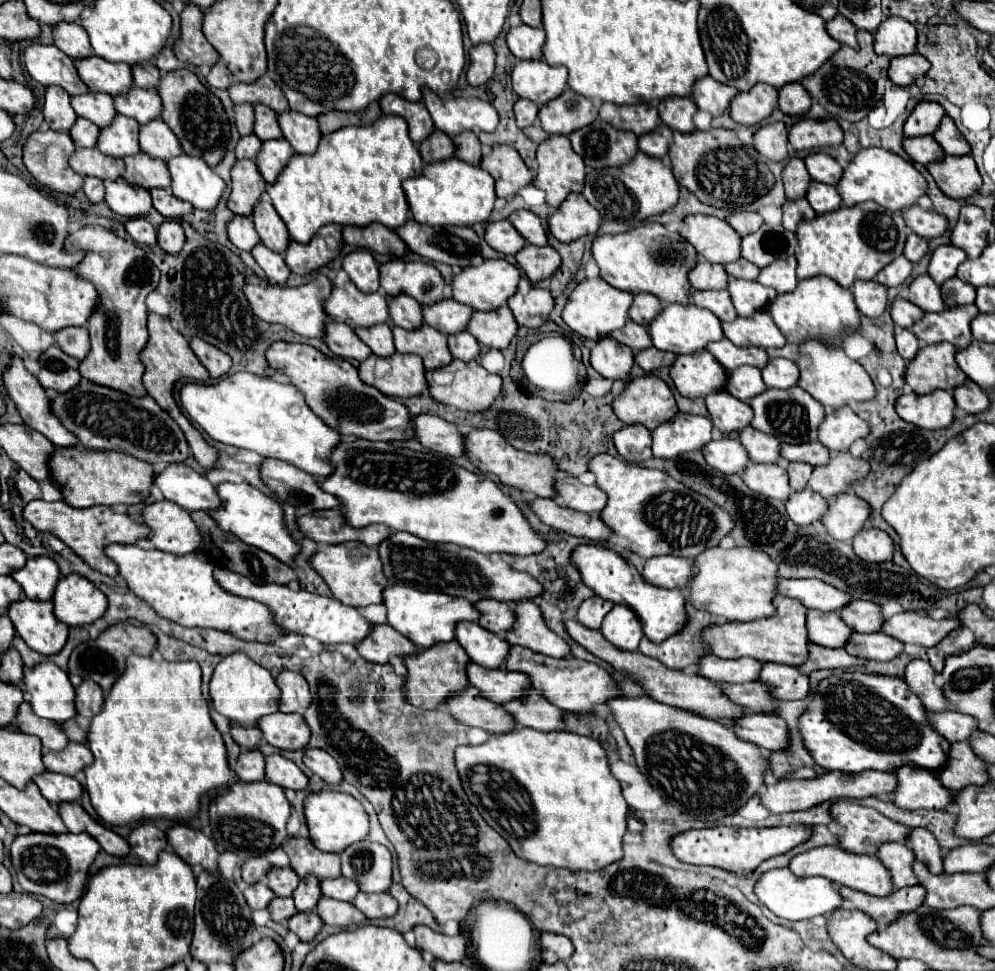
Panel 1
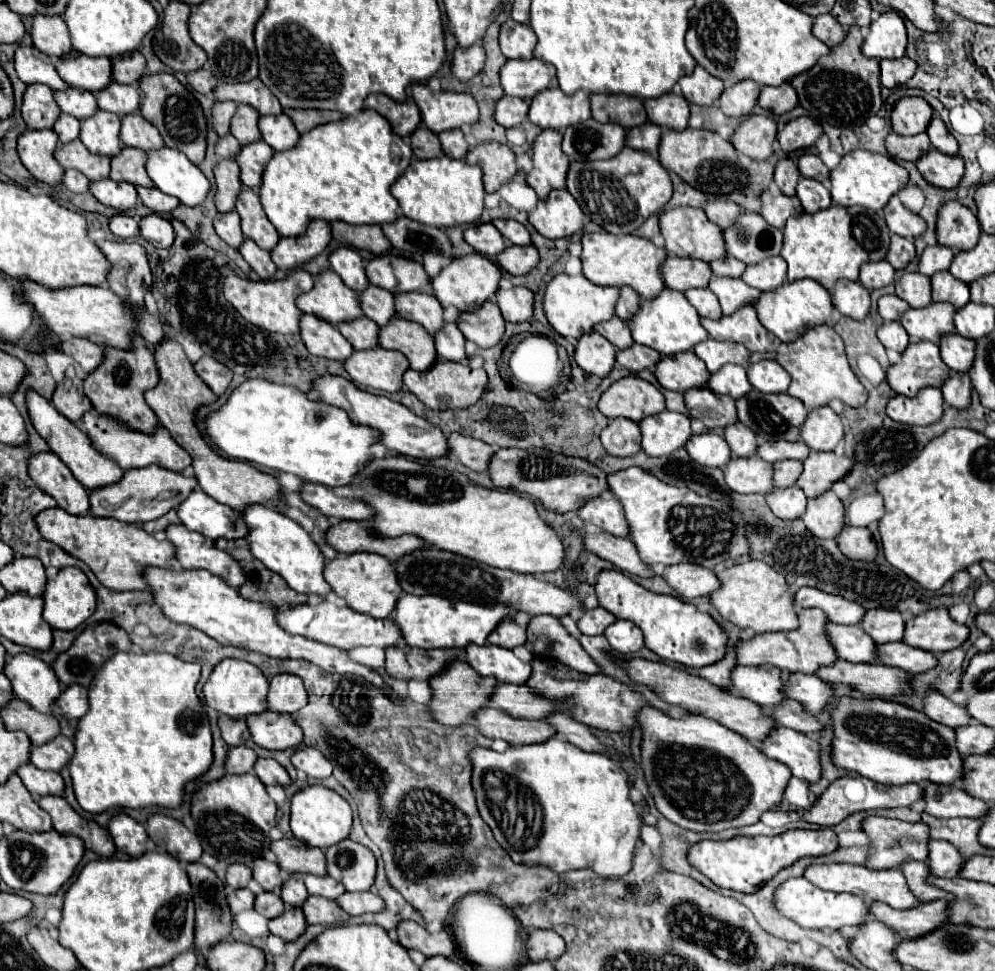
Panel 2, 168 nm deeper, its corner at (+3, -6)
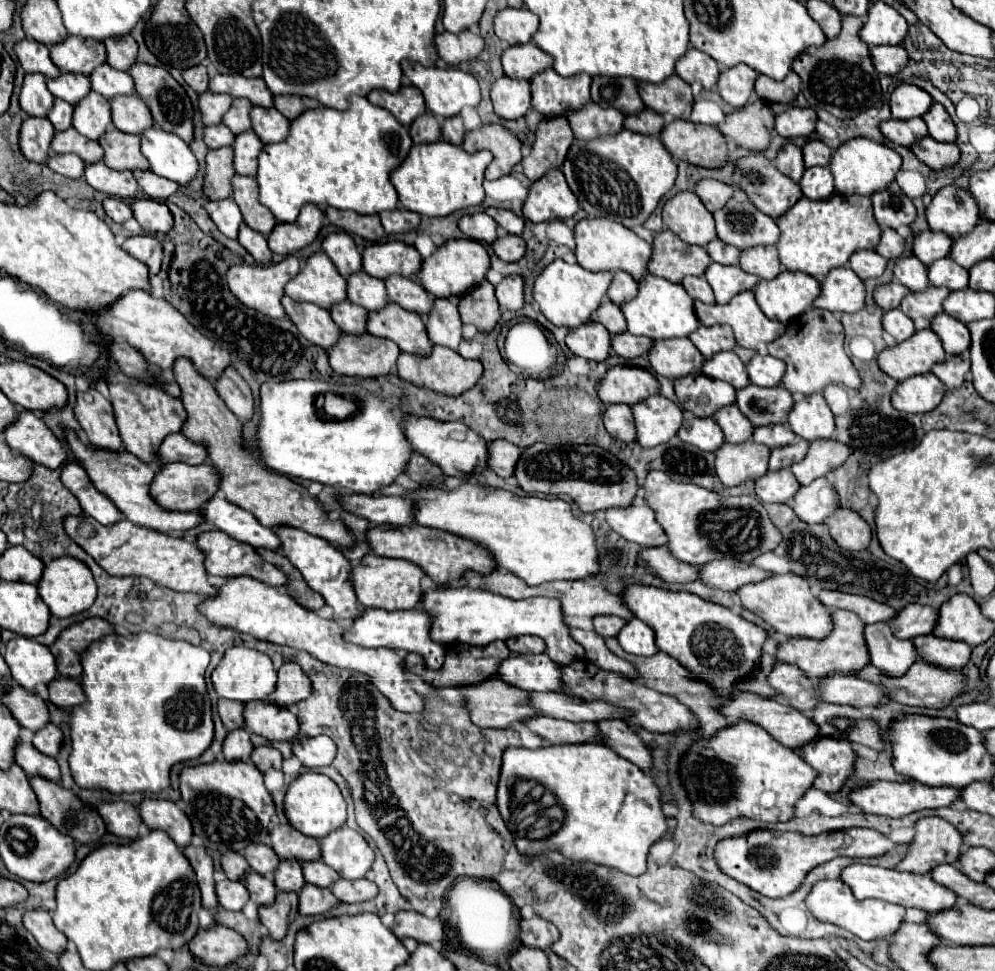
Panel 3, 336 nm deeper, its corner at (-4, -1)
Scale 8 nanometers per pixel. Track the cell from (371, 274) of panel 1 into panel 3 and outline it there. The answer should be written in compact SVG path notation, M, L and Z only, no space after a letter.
M345 232L329 234L323 240L323 252L333 260L333 264L337 266L337 270L343 278L349 278L351 274L359 272L363 266L363 258L361 258L353 238Z

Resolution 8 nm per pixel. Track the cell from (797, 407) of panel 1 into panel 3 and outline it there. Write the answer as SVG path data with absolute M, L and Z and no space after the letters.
M751 384L737 390L737 406L753 426L787 424L787 416L793 404L793 396L783 386L761 388Z

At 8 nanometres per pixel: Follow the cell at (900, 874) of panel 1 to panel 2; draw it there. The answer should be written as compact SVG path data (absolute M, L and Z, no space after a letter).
M906 861L902 867L902 873L906 875L906 881L910 885L910 891L920 899L920 901L936 901L936 899L946 899L950 901L950 893L934 887L934 885L928 885L926 877L930 877L930 869L926 863L922 861Z

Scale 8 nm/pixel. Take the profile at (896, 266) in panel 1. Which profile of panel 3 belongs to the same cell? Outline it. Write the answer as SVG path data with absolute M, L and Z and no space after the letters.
M859 252L859 256L853 256L853 260L849 262L849 268L861 280L879 278L885 272L885 266L887 266L887 260L877 252Z

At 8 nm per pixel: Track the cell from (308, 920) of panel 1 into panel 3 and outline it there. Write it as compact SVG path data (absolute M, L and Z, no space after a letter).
M279 892L271 906L261 906L259 916L273 940L283 940L289 924L295 920L299 908L299 898L295 892Z

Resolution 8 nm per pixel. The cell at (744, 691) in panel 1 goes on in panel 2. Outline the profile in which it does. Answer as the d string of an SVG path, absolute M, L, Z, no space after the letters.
M786 699L778 707L768 709L768 713L776 719L778 725L796 729L800 733L818 733L818 731L824 729L824 725L814 715L806 713L802 709L802 705L798 701L794 701L794 699Z

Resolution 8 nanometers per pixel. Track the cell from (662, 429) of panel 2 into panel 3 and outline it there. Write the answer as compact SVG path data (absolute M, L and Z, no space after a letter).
M659 394L635 404L633 416L637 426L637 442L649 448L675 438L683 426L683 410Z

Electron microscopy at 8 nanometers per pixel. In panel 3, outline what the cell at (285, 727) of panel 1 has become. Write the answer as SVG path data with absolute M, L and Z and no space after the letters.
M271 702L247 704L245 706L245 726L249 726L255 734L271 742L293 740L299 734L297 716L293 716L287 708L271 704Z

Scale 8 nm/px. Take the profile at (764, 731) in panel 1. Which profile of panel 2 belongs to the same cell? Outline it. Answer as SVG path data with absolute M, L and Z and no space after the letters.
M774 729L760 747L768 757L790 767L792 775L806 783L816 783L822 775L820 743L814 737L798 733L794 729Z

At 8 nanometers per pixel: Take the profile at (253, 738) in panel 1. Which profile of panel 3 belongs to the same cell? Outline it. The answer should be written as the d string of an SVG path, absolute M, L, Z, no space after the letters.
M219 700L219 716L229 732L245 726L243 710L245 710L245 704L237 704L235 700Z

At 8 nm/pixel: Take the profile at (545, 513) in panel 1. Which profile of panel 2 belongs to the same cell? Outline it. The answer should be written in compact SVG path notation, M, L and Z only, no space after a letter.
M598 533L598 535L588 535L584 539L586 549L596 553L598 557L614 563L620 571L626 571L630 575L638 577L654 577L654 569L646 567L646 563L640 559L636 545L630 539L622 537L612 537L608 533Z

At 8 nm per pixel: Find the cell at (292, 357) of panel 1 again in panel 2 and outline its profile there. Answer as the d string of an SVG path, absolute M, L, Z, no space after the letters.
M334 375L320 377L314 383L314 387L316 387L314 391L320 395L322 401L344 409L354 423L362 423L362 425L370 425L374 429L380 429L382 431L382 439L380 441L390 451L396 451L398 455L404 455L404 457L426 459L426 461L448 455L448 439L442 433L442 429L432 425L430 421L414 415L402 403L394 403L388 397L378 397L378 395L368 393L368 391L362 391L352 381L348 381L344 377L334 377Z

